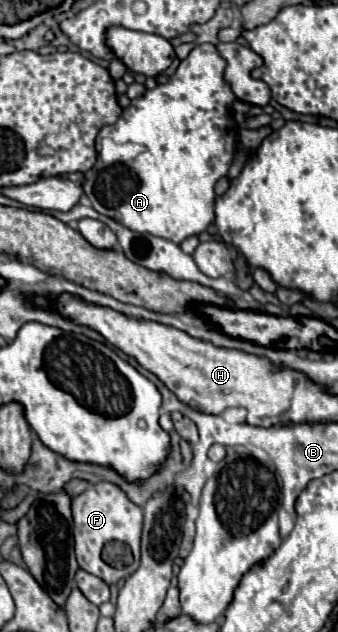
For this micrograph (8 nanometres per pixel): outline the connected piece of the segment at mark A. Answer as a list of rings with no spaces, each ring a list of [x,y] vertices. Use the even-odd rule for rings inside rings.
[[[210,43],[196,45],[188,59],[184,59],[178,71],[172,75],[170,83],[148,89],[142,97],[132,99],[130,107],[122,111],[120,119],[114,125],[106,125],[100,129],[98,137],[122,137],[116,141],[128,141],[126,131],[110,131],[110,129],[130,129],[130,141],[146,141],[146,153],[138,155],[126,163],[104,167],[96,163],[90,171],[84,173],[82,189],[90,199],[92,207],[122,223],[124,227],[150,233],[162,239],[170,239],[174,243],[182,243],[190,235],[200,235],[214,221],[214,185],[220,177],[228,173],[232,157],[236,153],[236,133],[238,125],[230,119],[230,105],[234,103],[234,93],[230,85],[224,81],[226,61],[218,55],[216,47]]]

